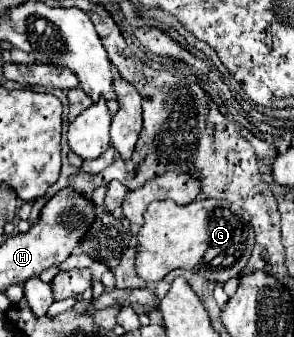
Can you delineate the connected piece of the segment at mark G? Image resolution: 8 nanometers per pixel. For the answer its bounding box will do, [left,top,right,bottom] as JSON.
[136,200,254,284]

